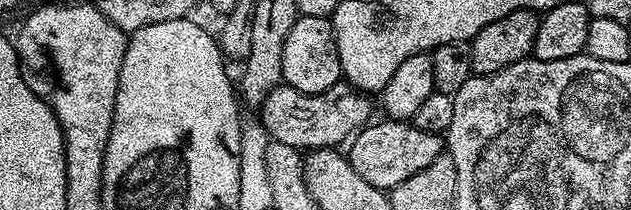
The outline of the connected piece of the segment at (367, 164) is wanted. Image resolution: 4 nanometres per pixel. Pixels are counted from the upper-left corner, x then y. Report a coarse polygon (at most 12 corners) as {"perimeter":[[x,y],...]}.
{"perimeter":[[409,120],[374,121],[347,157],[388,192],[443,152],[442,135]]}

